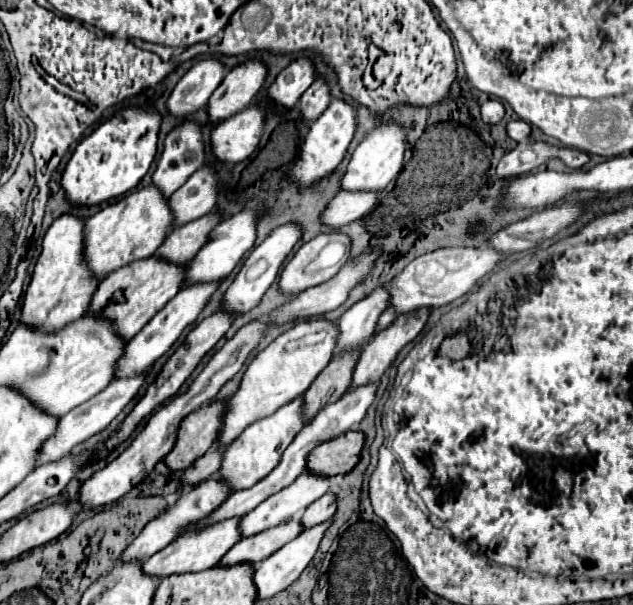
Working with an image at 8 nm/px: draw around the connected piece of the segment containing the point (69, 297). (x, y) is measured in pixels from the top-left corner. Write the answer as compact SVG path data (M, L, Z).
M71 215L59 217L49 227L43 239L43 251L37 259L37 265L31 275L31 283L25 291L19 323L35 327L37 331L43 333L49 331L53 333L53 331L61 331L63 327L77 321L85 313L87 303L91 301L91 295L99 283L91 279L91 273L85 267L85 259L81 253L83 249L81 235L83 235L83 221Z

